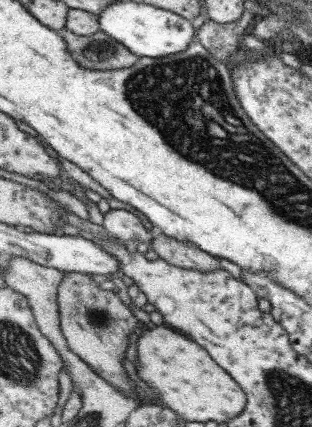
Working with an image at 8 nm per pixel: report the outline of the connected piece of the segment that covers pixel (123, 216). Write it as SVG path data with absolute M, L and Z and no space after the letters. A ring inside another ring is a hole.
M109 209L102 216L102 226L106 232L120 241L138 240L150 245L150 240L156 233L144 228L138 217L124 209Z

